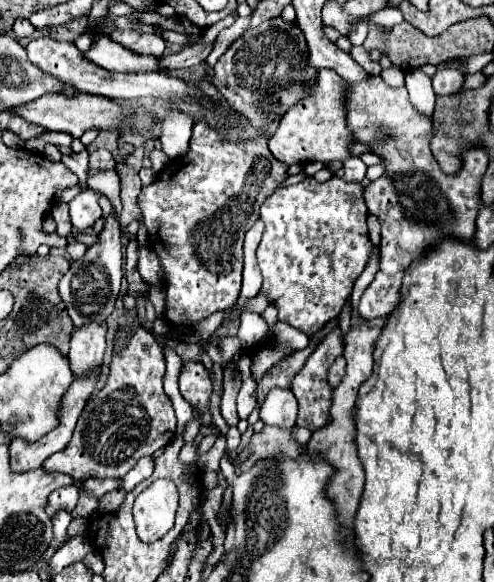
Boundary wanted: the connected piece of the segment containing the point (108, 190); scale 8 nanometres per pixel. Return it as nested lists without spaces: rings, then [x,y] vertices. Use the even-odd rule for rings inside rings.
[[[116,170],[110,172],[102,172],[98,176],[90,176],[88,178],[88,186],[102,192],[104,196],[108,196],[108,200],[112,202],[114,210],[120,212],[120,178],[116,174]]]

